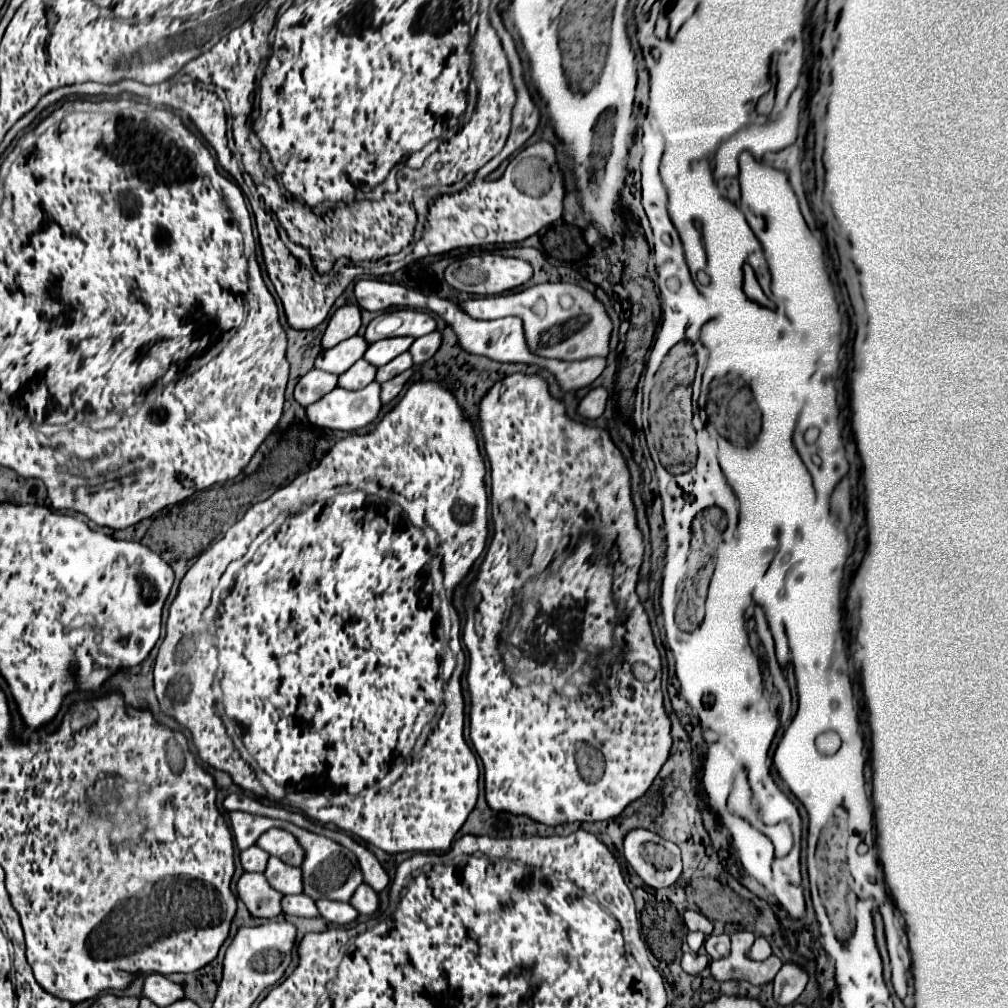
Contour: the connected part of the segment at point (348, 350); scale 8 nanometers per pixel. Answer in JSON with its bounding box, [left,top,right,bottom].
[314,335,368,375]

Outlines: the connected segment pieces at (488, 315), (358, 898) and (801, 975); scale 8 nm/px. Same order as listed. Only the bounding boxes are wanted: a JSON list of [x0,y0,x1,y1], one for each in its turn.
[[460,283,612,361],[350,885,380,915],[774,963,808,1007]]

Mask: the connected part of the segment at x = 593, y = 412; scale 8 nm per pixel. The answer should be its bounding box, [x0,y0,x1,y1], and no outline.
[578,387,608,419]

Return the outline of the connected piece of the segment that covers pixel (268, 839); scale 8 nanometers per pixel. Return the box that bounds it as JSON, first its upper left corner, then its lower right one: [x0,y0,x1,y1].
[256,829,302,867]

